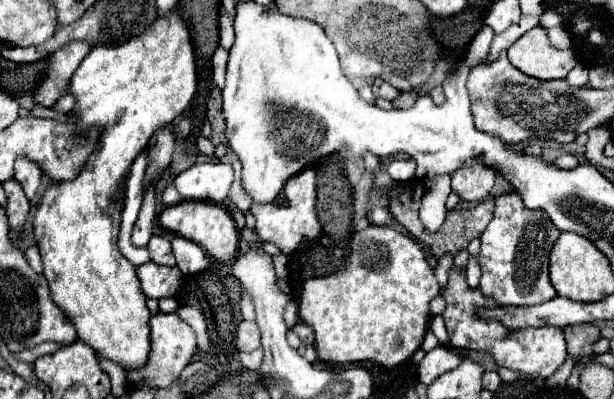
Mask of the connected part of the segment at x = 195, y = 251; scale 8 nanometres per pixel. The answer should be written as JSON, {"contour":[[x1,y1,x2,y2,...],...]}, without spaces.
{"contour":[[185,237,173,239,173,253,183,275,195,275,211,267,211,259,203,253,203,249]]}

